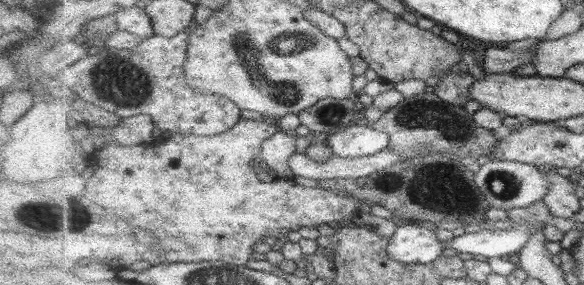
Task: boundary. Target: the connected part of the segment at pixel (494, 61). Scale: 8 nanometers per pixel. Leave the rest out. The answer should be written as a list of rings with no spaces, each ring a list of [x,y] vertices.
[[[495,45],[484,50],[481,69],[485,73],[512,73],[524,63],[534,63],[534,51],[497,49]]]

